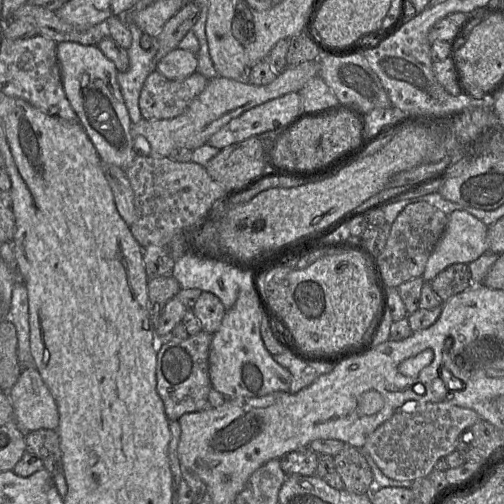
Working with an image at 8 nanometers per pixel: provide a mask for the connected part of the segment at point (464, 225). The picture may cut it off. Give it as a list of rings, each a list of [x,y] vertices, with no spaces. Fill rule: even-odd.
[[[464,208],[448,216],[444,233],[433,249],[423,272],[425,282],[431,282],[452,264],[469,264],[488,251],[488,226]]]

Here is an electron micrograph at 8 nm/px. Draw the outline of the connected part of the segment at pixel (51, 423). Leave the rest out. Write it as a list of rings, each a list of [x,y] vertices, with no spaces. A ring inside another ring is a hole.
[[[36,367],[23,368],[15,385],[6,393],[13,407],[15,423],[24,433],[38,429],[57,430],[59,424],[57,404]]]

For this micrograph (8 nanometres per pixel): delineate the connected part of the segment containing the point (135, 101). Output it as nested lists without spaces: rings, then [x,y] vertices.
[[[129,23],[132,42],[128,48],[130,66],[125,72],[118,72],[117,79],[127,107],[131,122],[138,123],[143,119],[139,108],[139,97],[147,76],[156,69],[155,48],[144,49],[140,44],[142,30]]]

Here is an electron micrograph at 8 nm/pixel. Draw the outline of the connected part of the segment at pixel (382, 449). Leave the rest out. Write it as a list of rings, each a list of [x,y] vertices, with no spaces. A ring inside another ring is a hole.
[[[406,402],[393,416],[382,423],[367,439],[364,448],[378,468],[394,480],[416,480],[427,477],[440,458],[456,450],[459,435],[479,422],[472,409],[445,402]]]

